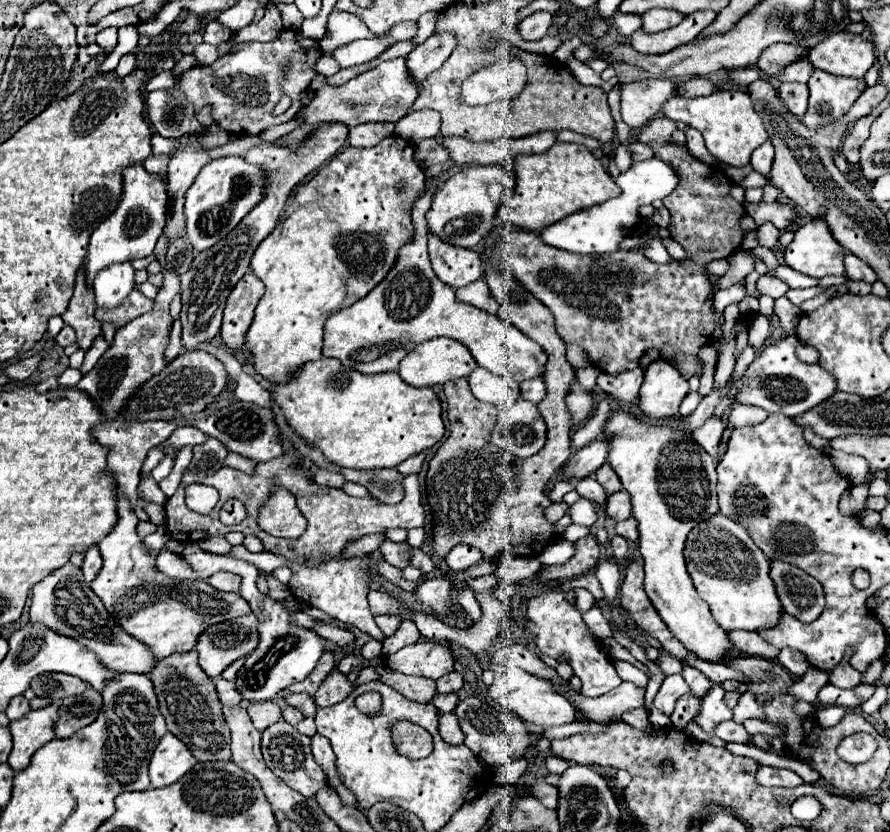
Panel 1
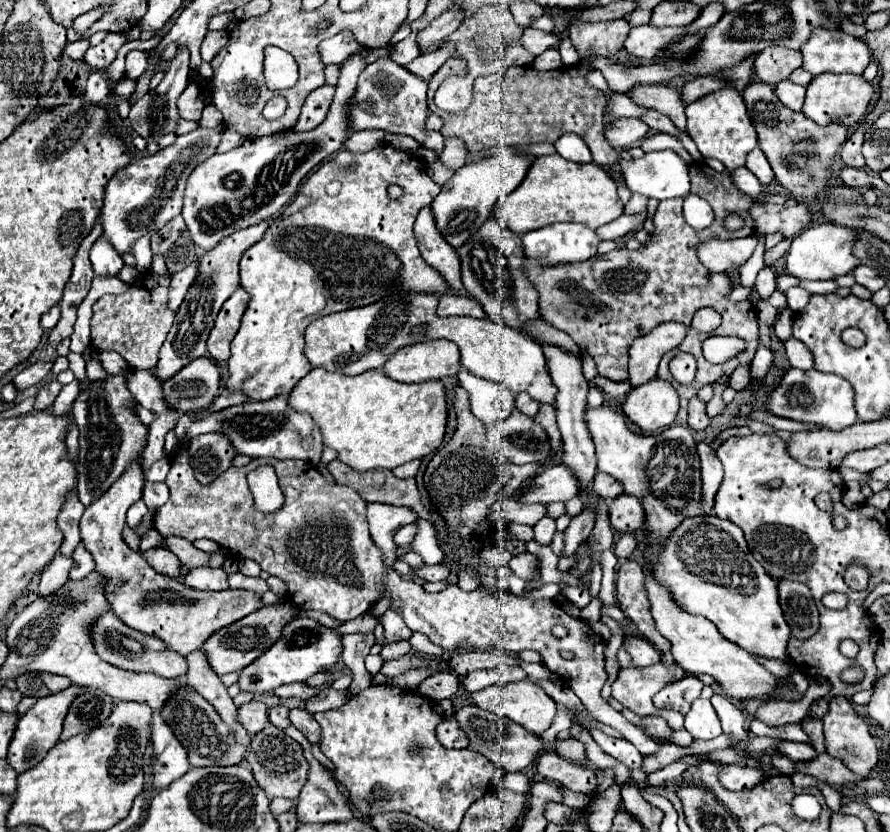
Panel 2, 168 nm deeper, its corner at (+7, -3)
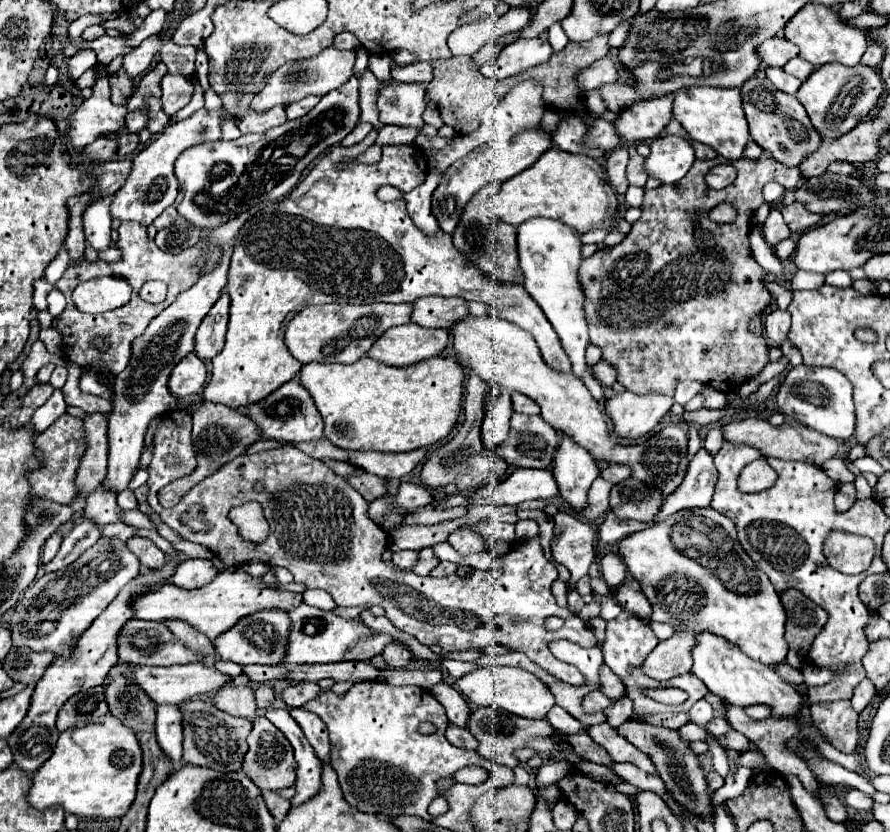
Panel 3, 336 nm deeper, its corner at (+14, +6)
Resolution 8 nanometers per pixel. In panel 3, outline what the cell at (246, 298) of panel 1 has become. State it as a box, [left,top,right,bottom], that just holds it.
[196,289,230,359]

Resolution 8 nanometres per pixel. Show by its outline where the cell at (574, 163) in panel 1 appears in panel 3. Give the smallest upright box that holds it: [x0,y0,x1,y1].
[486,147,632,235]

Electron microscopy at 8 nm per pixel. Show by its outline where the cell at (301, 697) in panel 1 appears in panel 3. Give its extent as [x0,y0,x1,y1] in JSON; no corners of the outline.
[288,707,330,763]

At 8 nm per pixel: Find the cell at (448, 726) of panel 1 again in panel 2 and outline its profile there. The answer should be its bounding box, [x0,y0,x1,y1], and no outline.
[437,718,469,748]

